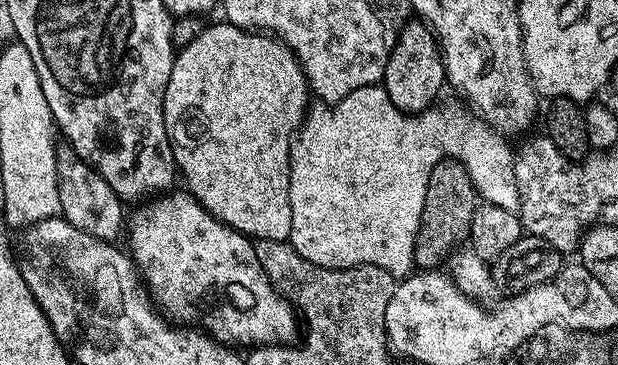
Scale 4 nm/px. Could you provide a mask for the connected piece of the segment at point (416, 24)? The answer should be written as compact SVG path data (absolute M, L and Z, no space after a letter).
M411 19L400 30L386 68L380 73L380 83L393 104L407 114L427 111L433 105L430 103L437 98L438 91L444 88L446 71L442 65L438 42L421 19Z

